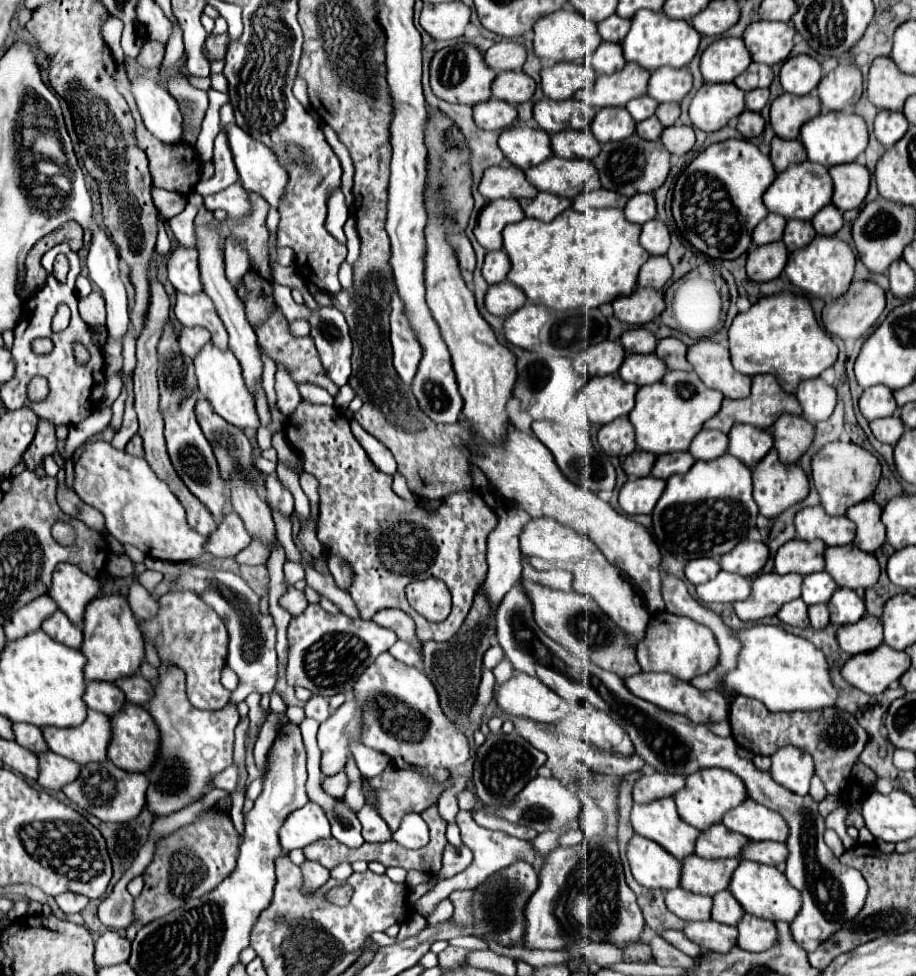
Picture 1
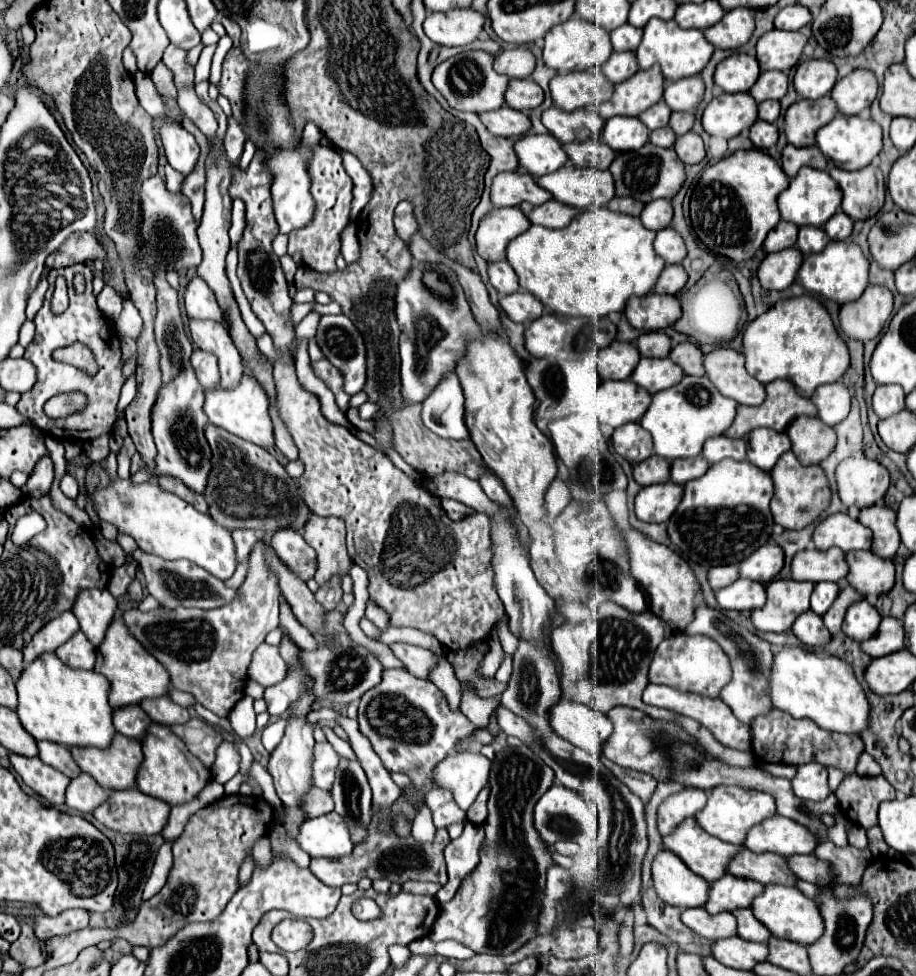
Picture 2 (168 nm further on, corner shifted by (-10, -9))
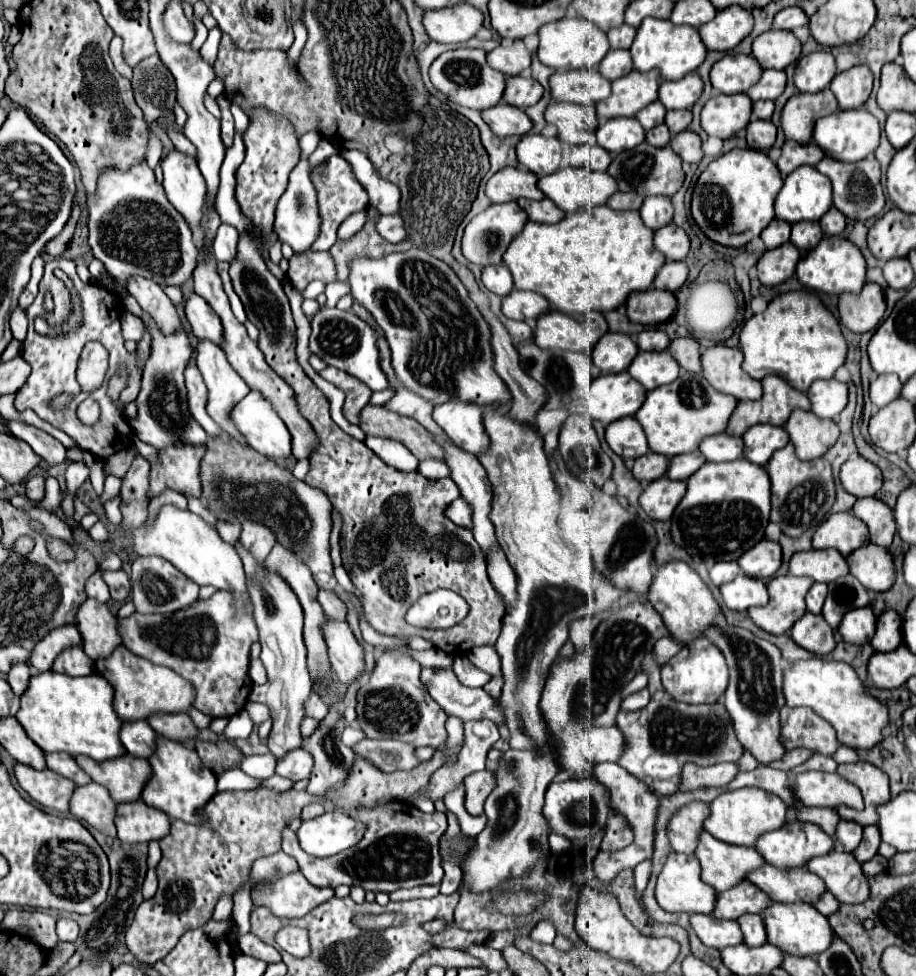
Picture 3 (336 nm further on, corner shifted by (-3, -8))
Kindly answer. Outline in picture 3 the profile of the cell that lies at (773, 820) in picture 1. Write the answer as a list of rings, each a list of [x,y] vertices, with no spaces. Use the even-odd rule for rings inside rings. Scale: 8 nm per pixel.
[[[788,821],[784,827],[764,833],[756,843],[756,849],[764,855],[766,863],[778,869],[806,867],[812,857],[826,855],[834,847],[830,835],[826,835],[814,823]]]

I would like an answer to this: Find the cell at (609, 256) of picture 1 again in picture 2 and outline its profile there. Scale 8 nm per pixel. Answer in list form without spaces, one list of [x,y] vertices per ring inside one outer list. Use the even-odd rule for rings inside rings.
[[[595,208],[593,212],[581,212],[577,214],[569,226],[561,230],[551,230],[545,226],[533,224],[527,232],[519,234],[513,242],[507,246],[507,262],[513,266],[515,274],[519,276],[519,286],[525,292],[531,292],[543,306],[547,306],[551,312],[563,314],[567,319],[564,329],[575,331],[575,337],[587,325],[597,325],[599,318],[604,318],[611,312],[623,312],[627,300],[635,296],[645,296],[653,290],[661,270],[665,268],[663,258],[659,258],[653,250],[655,232],[643,228],[641,220],[637,216],[625,216],[619,212],[611,212],[607,208]]]

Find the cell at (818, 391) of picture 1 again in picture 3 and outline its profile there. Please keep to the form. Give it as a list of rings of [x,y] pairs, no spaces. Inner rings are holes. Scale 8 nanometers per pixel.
[[[836,379],[814,381],[808,389],[808,399],[812,401],[812,411],[818,417],[834,419],[848,403],[848,385]]]

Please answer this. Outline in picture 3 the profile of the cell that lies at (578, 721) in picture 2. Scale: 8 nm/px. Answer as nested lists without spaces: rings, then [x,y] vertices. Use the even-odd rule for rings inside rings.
[[[596,727],[584,731],[584,755],[588,761],[616,763],[626,749],[626,737],[618,727]]]

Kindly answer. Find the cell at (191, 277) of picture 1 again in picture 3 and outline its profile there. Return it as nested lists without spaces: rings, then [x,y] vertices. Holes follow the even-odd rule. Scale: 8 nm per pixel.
[[[190,295],[186,299],[186,317],[192,325],[192,333],[198,337],[198,341],[212,341],[214,345],[222,347],[224,343],[224,327],[220,317],[212,311],[212,307],[200,297]]]

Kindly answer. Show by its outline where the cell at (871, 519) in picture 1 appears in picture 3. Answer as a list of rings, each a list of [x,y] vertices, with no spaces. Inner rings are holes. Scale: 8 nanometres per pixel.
[[[876,497],[858,499],[854,503],[852,511],[854,511],[854,515],[858,519],[862,519],[868,525],[868,529],[870,529],[870,541],[872,543],[890,547],[892,537],[896,533],[896,527],[894,527],[892,509],[884,501],[876,499]]]

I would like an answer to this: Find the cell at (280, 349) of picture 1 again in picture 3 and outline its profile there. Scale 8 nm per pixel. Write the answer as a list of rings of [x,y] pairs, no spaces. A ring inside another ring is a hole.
[[[328,367],[320,373],[326,381],[334,383],[342,391],[346,391],[346,403],[344,403],[344,417],[350,423],[360,423],[360,411],[370,403],[372,389],[358,381],[356,377],[348,375],[346,371],[340,371],[336,367]]]

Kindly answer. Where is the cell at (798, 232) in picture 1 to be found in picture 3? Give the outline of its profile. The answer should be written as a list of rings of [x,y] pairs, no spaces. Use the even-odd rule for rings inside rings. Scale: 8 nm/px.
[[[800,221],[792,225],[792,237],[790,241],[802,249],[802,251],[810,251],[814,249],[822,239],[822,229],[818,225],[818,221]]]

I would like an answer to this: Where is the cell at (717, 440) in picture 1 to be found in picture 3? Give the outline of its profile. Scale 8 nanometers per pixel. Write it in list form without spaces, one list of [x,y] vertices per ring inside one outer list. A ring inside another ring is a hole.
[[[720,433],[720,435],[706,437],[700,443],[700,451],[704,453],[706,461],[734,461],[742,457],[744,443],[742,443],[742,437]]]

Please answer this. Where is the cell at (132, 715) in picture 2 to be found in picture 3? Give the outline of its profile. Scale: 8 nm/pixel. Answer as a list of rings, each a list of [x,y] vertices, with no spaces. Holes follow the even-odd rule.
[[[134,721],[134,723],[124,723],[120,731],[122,745],[126,747],[128,753],[134,757],[150,759],[150,755],[156,749],[156,731],[148,725],[148,721]]]

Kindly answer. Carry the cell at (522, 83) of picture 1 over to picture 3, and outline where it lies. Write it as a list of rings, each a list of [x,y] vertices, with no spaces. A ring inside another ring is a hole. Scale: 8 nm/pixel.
[[[516,75],[516,77],[506,79],[504,101],[518,109],[526,109],[526,107],[536,105],[540,101],[542,93],[544,93],[544,87],[536,79]]]

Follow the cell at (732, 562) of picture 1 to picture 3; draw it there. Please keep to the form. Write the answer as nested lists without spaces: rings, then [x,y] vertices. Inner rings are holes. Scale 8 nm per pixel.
[[[762,539],[752,549],[748,549],[748,553],[738,559],[738,563],[748,577],[768,581],[782,565],[782,547],[778,541]]]

